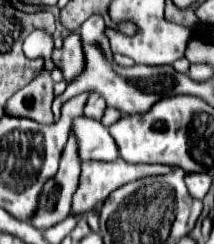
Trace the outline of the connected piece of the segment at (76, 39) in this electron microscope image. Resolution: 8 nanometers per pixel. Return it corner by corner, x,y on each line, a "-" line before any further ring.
77,32
65,38
65,44
61,50
53,52
53,60
59,66
77,66
77,76
83,74
85,70
85,52
83,52
83,42

